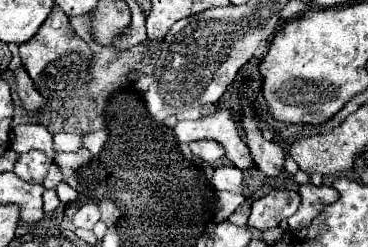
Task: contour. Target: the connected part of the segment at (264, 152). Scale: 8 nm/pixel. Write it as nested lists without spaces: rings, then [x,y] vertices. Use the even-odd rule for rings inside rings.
[[[244,97],[240,99],[244,107],[244,119],[242,127],[246,129],[246,143],[252,151],[252,157],[258,165],[260,171],[264,171],[267,176],[279,176],[284,170],[284,149],[272,141],[266,141],[258,129],[258,123],[252,119],[252,109]]]

